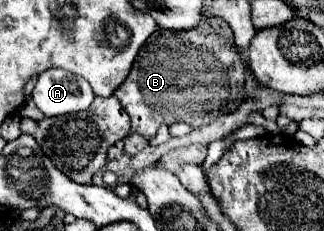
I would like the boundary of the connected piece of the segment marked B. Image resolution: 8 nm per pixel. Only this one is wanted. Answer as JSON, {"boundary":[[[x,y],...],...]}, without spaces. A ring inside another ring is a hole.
{"boundary":[[[210,19],[202,29],[192,31],[164,31],[152,33],[138,51],[126,81],[114,91],[132,119],[130,133],[140,133],[148,141],[156,135],[160,125],[188,123],[198,129],[208,125],[220,113],[234,111],[244,101],[246,63],[234,45],[230,25],[222,19]]]}

